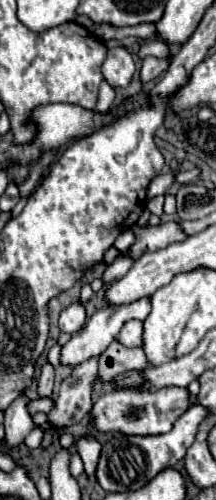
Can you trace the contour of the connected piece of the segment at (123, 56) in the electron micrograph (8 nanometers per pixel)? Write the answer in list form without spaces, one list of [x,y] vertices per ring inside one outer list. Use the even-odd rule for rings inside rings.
[[[111,47],[103,63],[103,77],[111,87],[125,87],[135,73],[133,55],[123,47]]]

